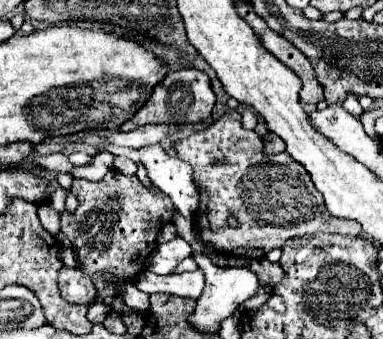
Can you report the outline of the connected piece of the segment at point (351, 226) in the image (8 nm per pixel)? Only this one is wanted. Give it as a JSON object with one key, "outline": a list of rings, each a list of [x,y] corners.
{"outline":[[[339,219],[339,233],[343,233],[343,235],[359,235],[361,233],[361,225],[357,225],[357,221]]]}

